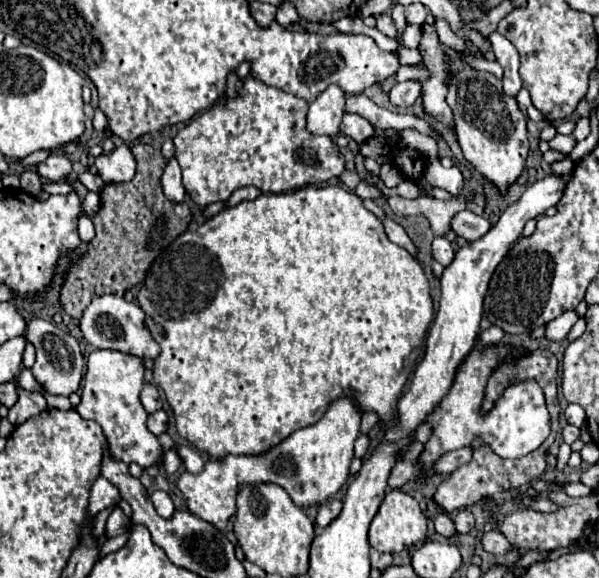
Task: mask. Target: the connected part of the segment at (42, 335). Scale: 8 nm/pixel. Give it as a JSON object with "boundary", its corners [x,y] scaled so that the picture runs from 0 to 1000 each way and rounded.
{"boundary":[[[50,550],[43,588],[50,595],[57,595],[57,602],[60,602],[60,626],[53,633],[53,647],[57,647],[60,661],[77,675],[77,682],[90,682],[90,685],[124,682],[132,671],[137,637],[140,637],[140,623],[137,623],[130,592],[114,574],[100,571],[97,564],[83,561],[70,550]]]}

